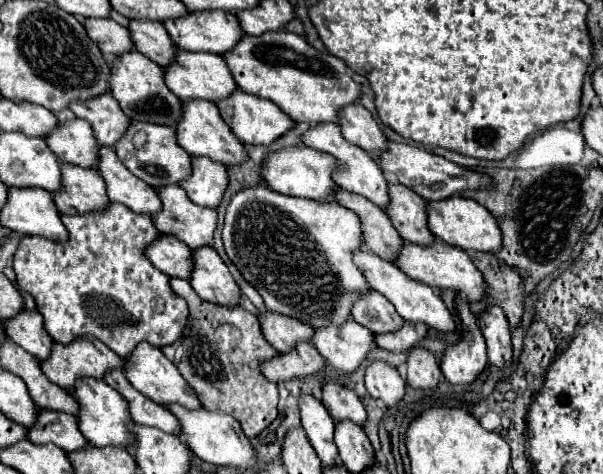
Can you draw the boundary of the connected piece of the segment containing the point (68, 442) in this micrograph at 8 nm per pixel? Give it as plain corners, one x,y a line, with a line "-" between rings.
38,410
36,422
28,428
26,438
34,444
56,444
64,452
74,452
84,448
88,442
78,432
76,418
66,412

